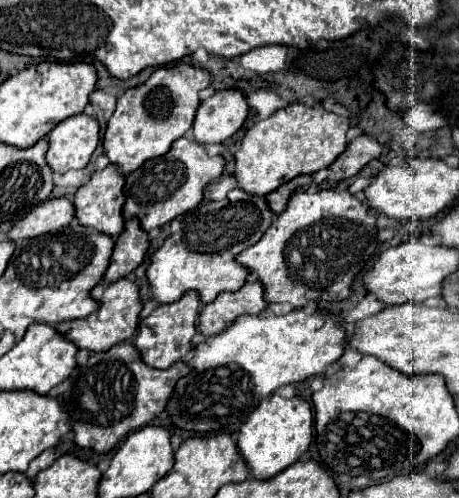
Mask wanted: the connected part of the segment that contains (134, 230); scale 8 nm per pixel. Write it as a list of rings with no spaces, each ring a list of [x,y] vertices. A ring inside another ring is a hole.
[[[130,218],[124,226],[124,232],[116,238],[116,246],[104,278],[114,282],[134,272],[144,262],[148,248],[150,248],[148,232],[142,232],[138,218]]]

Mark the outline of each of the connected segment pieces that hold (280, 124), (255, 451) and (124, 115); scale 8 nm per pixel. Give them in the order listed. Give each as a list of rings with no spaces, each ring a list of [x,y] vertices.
[[[302,102],[288,104],[286,108],[276,110],[270,118],[252,124],[236,152],[236,170],[234,176],[240,182],[240,188],[248,194],[266,196],[282,182],[302,174],[314,174],[322,168],[328,168],[348,146],[346,132],[354,126],[354,116],[340,116],[328,112],[320,102],[306,106]]]
[[[270,394],[270,398],[264,398],[254,414],[250,414],[250,418],[242,424],[238,434],[238,450],[248,462],[252,476],[258,480],[272,478],[274,474],[294,464],[312,442],[312,424],[312,406],[304,398],[282,398],[278,394]]]
[[[176,64],[168,68],[158,68],[144,84],[130,88],[118,98],[118,106],[108,120],[104,134],[104,150],[112,164],[120,168],[122,174],[138,170],[146,160],[166,154],[172,142],[182,138],[194,124],[194,112],[200,106],[198,92],[210,86],[212,76],[208,70],[192,64]]]

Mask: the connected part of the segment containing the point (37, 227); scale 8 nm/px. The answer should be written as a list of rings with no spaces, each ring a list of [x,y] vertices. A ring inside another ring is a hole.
[[[50,198],[44,204],[36,206],[30,214],[26,214],[10,232],[10,240],[34,238],[38,234],[54,232],[58,228],[68,226],[74,220],[74,204],[68,198]]]

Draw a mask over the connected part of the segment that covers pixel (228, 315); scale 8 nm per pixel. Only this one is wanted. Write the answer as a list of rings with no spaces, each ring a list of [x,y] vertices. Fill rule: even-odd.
[[[248,282],[242,290],[236,292],[222,292],[214,302],[204,304],[200,312],[198,330],[204,336],[216,336],[228,326],[234,324],[238,316],[244,314],[260,314],[268,308],[264,298],[262,282]]]

